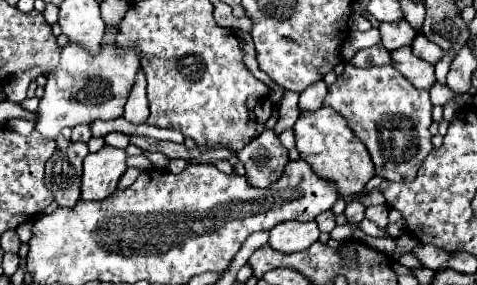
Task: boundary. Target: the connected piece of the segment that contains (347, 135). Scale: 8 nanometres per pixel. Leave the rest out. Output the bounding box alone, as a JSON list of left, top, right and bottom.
[293,106,375,202]

